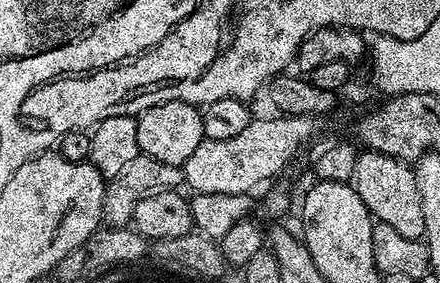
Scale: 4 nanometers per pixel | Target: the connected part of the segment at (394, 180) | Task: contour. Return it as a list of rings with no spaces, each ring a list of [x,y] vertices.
[[[365,149],[356,155],[350,185],[358,192],[358,196],[362,196],[362,204],[366,204],[375,221],[390,224],[390,228],[396,229],[401,236],[424,238],[422,196],[418,192],[416,171],[409,163],[380,154],[376,150]]]

